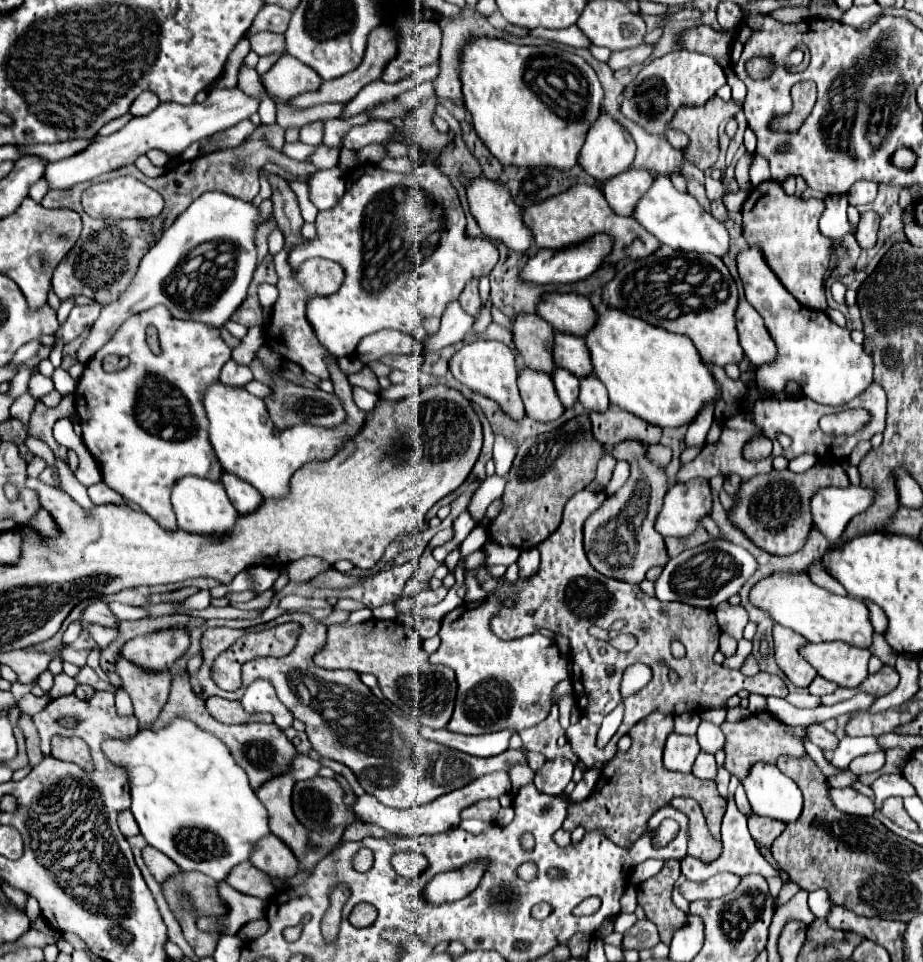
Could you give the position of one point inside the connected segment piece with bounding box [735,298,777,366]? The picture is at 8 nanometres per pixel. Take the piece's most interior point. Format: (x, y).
(753, 336)

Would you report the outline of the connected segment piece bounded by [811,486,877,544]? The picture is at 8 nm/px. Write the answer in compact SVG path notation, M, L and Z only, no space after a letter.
M867 486L823 488L811 500L815 526L833 544L843 534L851 518L865 512L875 502L875 496L877 496L877 490Z

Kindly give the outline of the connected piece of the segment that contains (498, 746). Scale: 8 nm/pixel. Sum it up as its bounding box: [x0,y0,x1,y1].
[421,726,513,756]

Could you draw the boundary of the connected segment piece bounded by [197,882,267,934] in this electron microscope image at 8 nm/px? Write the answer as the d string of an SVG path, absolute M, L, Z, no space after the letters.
M225 882L219 884L219 894L229 906L229 914L225 914L223 918L209 918L209 916L199 918L197 926L201 930L219 930L221 934L237 934L245 924L265 918L265 906L267 906L265 900L241 894Z

